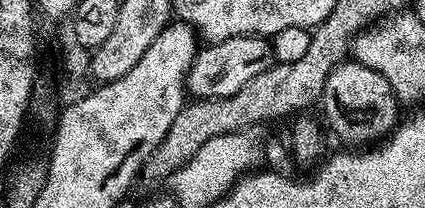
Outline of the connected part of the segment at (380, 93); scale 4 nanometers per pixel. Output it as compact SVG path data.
M343 61L333 69L333 73L329 73L325 81L322 107L326 126L330 130L332 127L347 142L344 144L365 145L369 139L382 140L396 126L401 103L381 73L354 61Z

